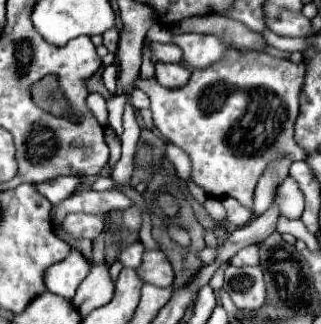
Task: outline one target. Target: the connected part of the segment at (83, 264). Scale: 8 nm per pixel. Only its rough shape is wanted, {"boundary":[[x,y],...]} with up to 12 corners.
{"boundary":[[72,249],[46,271],[48,291],[72,299],[92,261]]}

